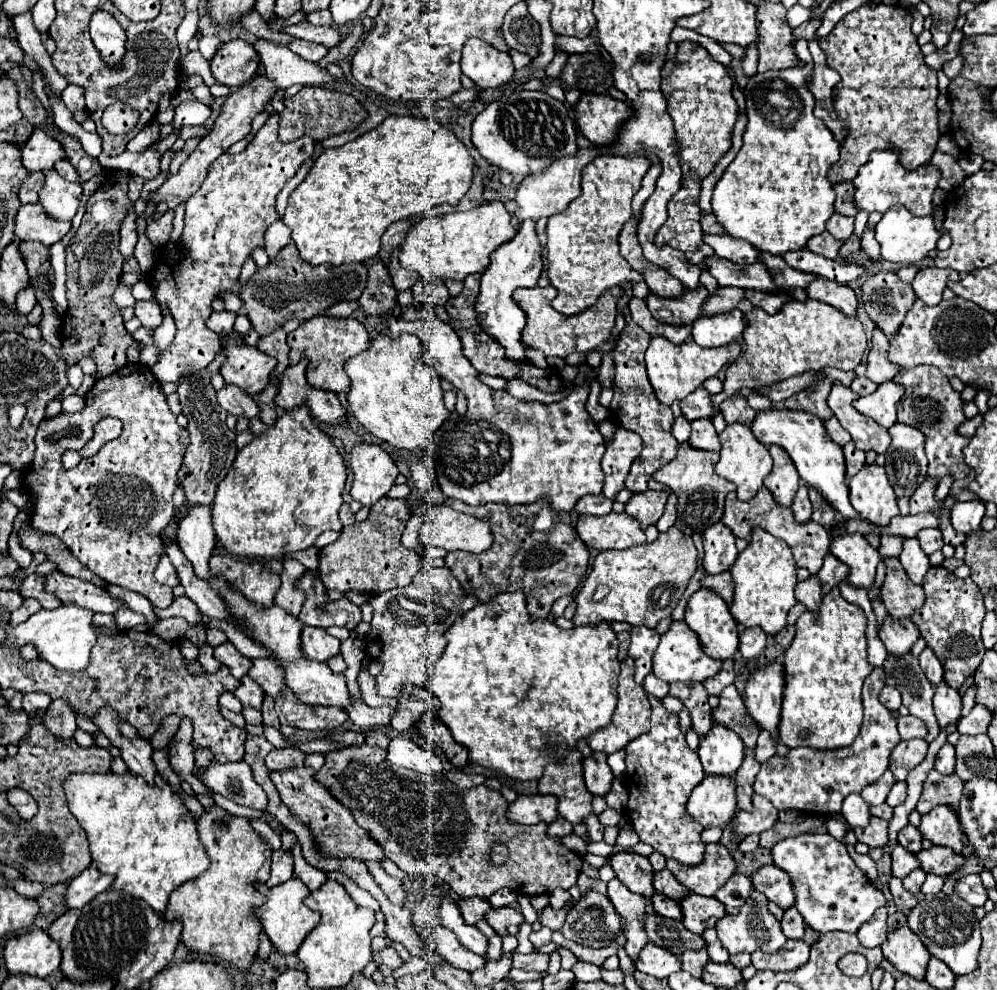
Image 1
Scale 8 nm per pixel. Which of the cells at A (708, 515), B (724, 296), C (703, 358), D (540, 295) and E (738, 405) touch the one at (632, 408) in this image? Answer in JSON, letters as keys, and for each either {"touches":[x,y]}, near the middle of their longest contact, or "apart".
{"A":{"touches":[666,462]},"B":"apart","C":{"touches":[649,379]},"D":{"touches":[624,292]},"E":"apart"}

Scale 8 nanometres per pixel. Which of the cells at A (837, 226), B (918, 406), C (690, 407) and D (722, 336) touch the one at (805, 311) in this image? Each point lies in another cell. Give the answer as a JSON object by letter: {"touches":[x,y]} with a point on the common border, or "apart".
{"A":"apart","B":"apart","C":{"touches":[713,403]},"D":{"touches":[747,324]}}

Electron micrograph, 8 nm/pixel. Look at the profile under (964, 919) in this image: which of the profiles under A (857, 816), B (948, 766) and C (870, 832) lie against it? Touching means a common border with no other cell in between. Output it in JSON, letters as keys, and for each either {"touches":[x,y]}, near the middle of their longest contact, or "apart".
{"A":"apart","B":"apart","C":"apart"}

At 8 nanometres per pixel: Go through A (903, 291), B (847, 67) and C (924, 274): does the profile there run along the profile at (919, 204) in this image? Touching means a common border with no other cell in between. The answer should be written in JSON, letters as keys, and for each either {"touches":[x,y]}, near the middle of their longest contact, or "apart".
{"A":"apart","B":{"touches":[896,155]},"C":"apart"}

